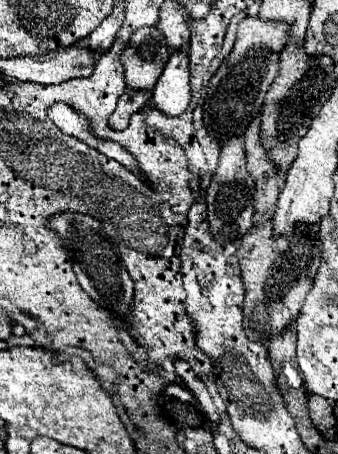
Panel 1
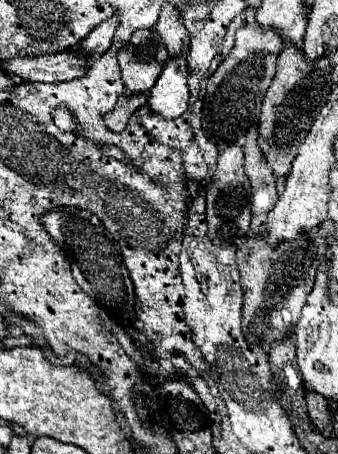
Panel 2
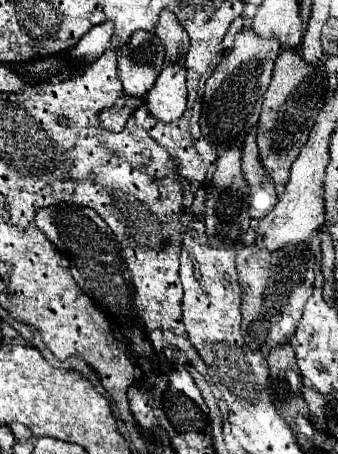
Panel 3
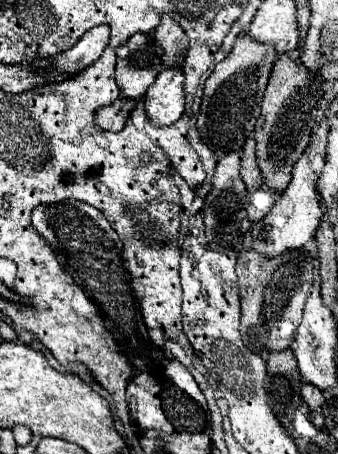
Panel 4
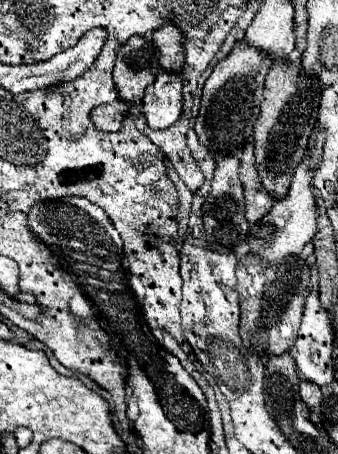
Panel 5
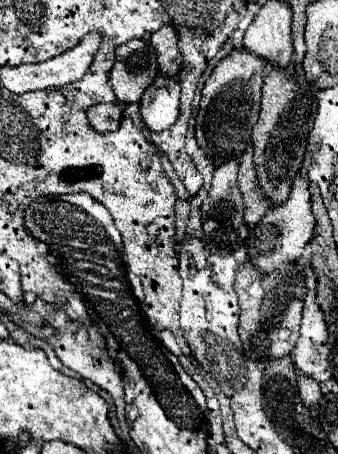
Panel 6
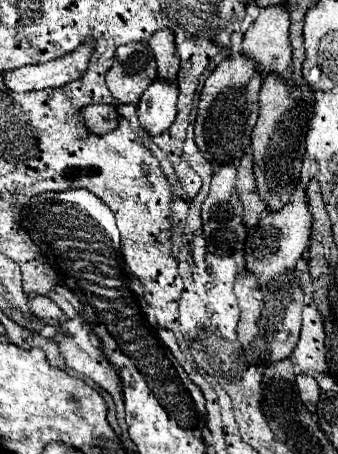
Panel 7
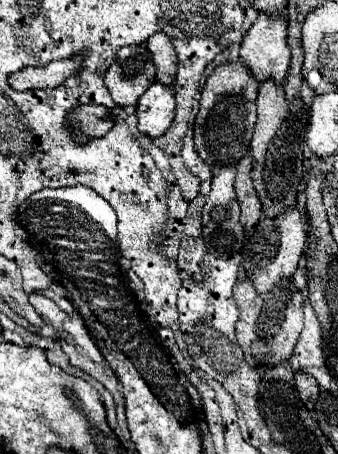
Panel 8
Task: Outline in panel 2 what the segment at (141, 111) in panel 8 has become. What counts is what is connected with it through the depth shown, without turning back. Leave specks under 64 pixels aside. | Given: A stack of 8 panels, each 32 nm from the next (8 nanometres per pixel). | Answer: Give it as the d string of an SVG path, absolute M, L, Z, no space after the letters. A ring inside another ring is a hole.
M184 56L170 58L148 96L148 106L162 118L178 118L188 108L188 64Z

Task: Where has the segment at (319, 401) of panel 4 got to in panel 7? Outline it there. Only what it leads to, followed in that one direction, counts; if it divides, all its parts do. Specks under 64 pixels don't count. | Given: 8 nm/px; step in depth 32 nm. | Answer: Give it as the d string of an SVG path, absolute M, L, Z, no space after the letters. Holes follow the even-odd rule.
M300 374L296 376L296 384L298 384L298 392L300 392L300 398L306 406L314 406L320 398L320 386L318 382L308 376L308 374Z

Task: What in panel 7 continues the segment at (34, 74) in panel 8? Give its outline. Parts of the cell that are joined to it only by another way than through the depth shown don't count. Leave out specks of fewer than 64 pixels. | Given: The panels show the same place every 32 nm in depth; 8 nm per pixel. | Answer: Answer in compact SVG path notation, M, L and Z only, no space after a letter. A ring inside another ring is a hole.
M88 38L80 48L64 54L62 58L34 66L20 66L16 70L4 70L2 78L6 88L12 92L60 88L72 80L78 80L86 72L92 52L94 40Z

